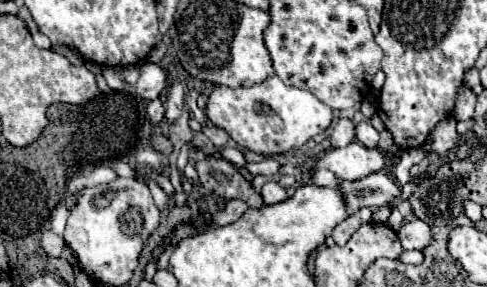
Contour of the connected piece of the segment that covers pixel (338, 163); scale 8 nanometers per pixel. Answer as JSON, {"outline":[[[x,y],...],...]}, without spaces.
{"outline":[[[388,130],[380,132],[380,142],[376,148],[368,148],[358,142],[350,142],[344,148],[334,148],[320,158],[312,170],[328,168],[336,174],[336,178],[344,180],[358,180],[372,172],[384,168],[384,158],[392,146],[392,134]]]}

